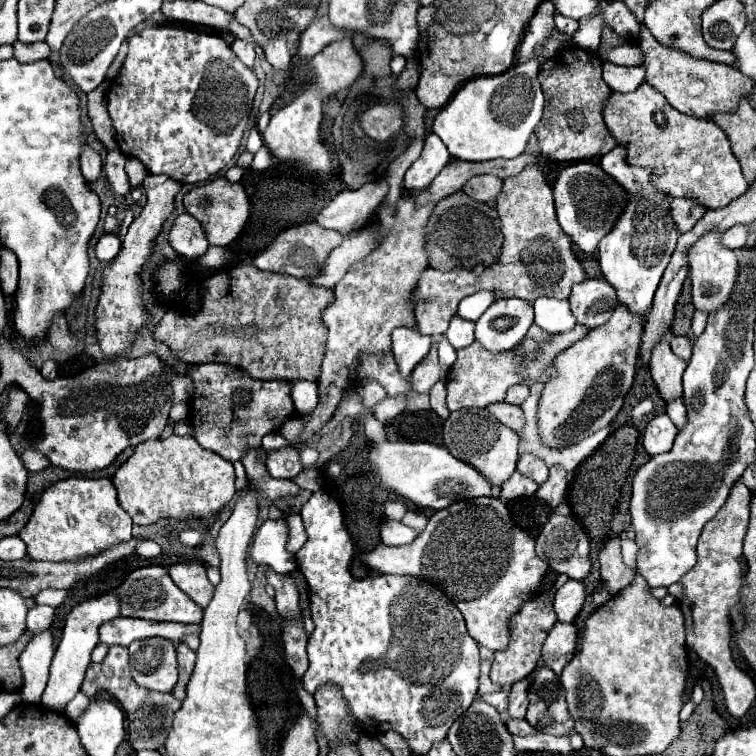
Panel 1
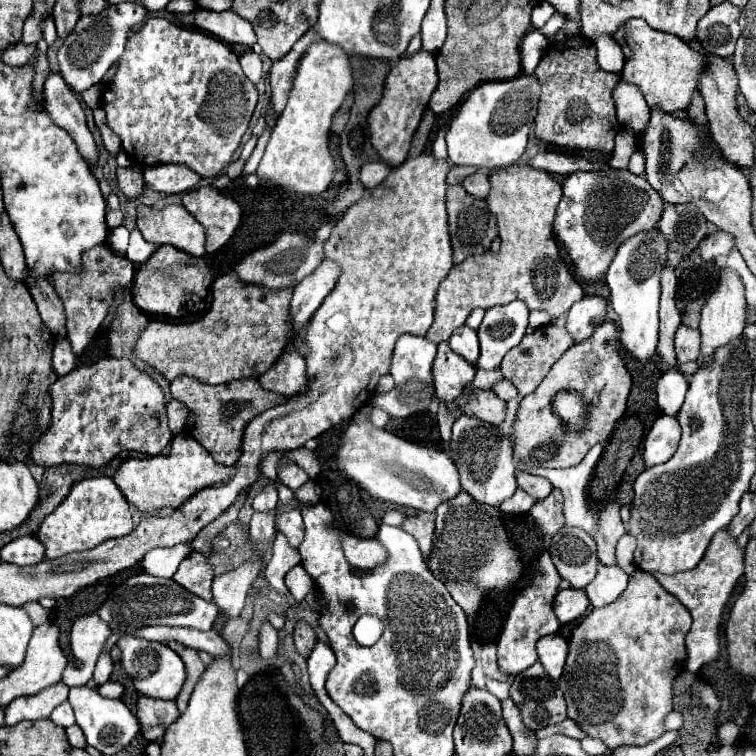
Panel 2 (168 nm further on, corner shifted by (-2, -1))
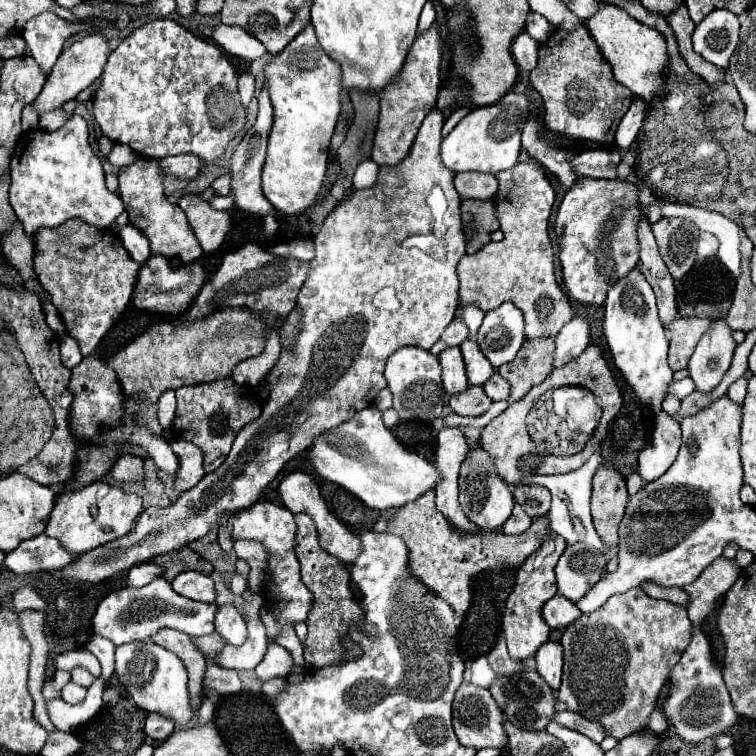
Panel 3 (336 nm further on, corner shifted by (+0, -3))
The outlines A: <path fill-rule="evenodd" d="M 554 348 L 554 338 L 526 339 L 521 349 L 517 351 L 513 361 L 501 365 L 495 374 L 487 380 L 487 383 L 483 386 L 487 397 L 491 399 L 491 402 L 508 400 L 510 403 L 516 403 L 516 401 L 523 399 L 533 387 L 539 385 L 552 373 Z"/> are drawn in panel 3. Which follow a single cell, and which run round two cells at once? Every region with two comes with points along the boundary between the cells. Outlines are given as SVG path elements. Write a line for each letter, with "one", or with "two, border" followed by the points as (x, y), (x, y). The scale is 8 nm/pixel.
A: two, border (496, 372), (508, 383), (508, 399)

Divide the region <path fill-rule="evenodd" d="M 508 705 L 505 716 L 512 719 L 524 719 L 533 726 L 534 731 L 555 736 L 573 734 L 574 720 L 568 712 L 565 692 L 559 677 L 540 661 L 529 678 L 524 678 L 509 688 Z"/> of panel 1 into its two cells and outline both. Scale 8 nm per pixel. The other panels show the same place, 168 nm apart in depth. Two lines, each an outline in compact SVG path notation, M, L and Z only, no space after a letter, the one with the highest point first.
M540 661L529 677L528 712L524 720L534 731L555 736L573 734L574 720L568 712L565 692L559 677Z
M524 678L511 685L508 705L505 716L512 719L524 719L528 712L527 691L529 689L530 679Z

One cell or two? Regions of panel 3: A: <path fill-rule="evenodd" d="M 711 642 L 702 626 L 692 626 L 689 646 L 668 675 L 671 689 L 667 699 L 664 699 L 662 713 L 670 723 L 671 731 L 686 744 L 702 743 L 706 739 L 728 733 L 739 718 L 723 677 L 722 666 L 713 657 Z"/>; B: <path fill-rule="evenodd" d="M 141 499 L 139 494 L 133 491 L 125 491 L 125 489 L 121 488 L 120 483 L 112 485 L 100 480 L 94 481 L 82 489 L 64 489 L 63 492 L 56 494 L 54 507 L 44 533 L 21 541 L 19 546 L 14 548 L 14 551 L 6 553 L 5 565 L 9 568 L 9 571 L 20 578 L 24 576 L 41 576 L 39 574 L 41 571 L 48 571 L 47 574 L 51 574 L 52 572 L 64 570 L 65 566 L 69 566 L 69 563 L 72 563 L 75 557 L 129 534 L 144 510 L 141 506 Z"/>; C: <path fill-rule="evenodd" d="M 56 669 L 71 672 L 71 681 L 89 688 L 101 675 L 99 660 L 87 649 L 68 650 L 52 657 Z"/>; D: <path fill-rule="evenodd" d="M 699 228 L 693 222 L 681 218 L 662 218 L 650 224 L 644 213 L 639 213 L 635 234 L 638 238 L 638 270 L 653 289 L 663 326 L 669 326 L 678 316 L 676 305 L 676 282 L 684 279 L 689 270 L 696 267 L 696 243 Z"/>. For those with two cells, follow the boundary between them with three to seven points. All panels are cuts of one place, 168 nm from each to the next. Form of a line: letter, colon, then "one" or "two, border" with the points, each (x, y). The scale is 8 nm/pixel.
A: one
B: two, border (44, 532), (56, 538), (75, 556)
C: two, border (70, 671), (76, 667), (84, 667), (95, 678)
D: two, border (651, 224), (650, 227), (658, 252), (671, 278), (675, 282)

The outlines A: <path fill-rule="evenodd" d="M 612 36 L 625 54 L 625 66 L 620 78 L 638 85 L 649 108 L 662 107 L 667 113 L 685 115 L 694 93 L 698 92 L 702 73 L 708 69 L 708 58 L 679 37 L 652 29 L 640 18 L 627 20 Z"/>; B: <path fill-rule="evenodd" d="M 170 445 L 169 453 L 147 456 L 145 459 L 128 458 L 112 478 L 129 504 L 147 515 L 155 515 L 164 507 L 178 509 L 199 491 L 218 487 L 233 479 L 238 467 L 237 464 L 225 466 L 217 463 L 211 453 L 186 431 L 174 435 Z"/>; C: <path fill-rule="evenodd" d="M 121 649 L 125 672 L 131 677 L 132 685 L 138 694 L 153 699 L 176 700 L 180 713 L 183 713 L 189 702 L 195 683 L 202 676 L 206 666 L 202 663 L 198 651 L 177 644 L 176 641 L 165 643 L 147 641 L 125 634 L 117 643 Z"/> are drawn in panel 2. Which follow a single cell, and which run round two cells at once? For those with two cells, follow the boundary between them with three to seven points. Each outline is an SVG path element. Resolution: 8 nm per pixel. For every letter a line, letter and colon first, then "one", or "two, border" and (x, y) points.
A: one
B: one
C: two, border (166, 643), (182, 660), (185, 670), (185, 677), (176, 695), (176, 699)

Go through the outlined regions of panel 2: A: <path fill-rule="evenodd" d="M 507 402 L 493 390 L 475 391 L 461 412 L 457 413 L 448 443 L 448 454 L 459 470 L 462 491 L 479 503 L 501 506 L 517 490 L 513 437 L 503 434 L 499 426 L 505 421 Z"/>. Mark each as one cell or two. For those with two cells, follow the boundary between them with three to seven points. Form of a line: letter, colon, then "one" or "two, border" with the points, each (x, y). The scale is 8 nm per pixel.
A: two, border (461, 411), (480, 419), (498, 427)

